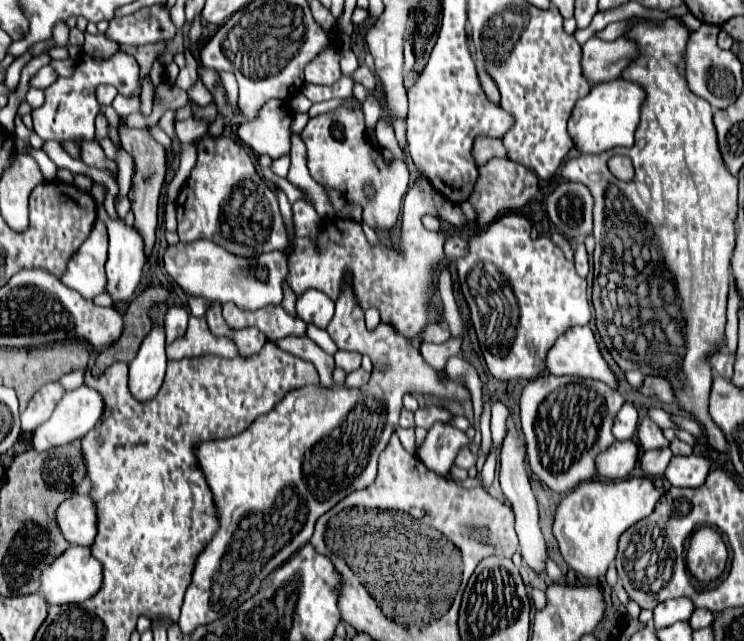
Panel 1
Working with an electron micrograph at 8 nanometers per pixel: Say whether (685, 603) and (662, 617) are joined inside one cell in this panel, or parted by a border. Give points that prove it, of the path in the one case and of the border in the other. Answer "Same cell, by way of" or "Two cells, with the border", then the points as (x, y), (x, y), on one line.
Same cell, by way of (674, 613)

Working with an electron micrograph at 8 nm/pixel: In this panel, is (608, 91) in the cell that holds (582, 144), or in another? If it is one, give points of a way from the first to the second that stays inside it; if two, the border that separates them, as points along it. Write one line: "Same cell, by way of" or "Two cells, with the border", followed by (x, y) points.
Same cell, by way of (586, 130), (595, 122)

